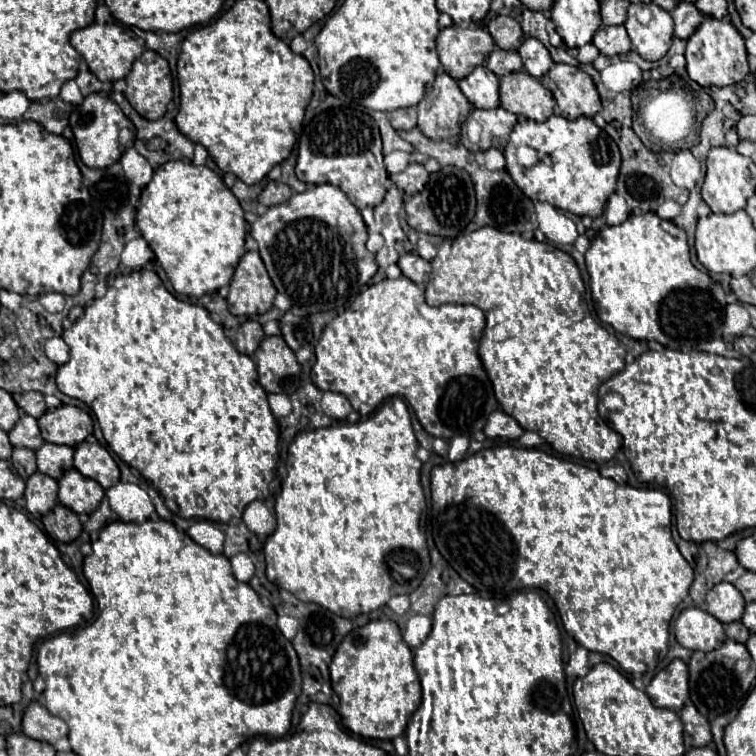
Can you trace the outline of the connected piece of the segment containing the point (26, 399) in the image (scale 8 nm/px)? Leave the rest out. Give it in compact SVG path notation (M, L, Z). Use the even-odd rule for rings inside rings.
M27 391L27 393L23 393L21 399L19 399L19 407L21 407L27 415L31 415L31 417L35 417L35 419L39 419L39 417L45 413L45 409L47 409L45 397L43 397L41 393L37 393L37 391Z

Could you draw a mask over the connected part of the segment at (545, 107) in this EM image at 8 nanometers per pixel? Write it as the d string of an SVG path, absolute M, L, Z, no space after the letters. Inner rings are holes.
M525 71L503 75L501 79L501 107L509 113L523 115L533 121L547 121L553 115L555 99L549 89L541 85L539 79Z

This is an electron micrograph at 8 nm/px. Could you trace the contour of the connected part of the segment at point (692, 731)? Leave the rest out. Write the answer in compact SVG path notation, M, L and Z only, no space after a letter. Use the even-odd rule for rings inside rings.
M687 703L679 713L685 725L685 745L687 747L705 747L711 743L711 727L709 721L695 709L695 705Z

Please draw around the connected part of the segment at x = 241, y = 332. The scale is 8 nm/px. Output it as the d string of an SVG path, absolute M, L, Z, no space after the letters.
M249 319L245 323L241 323L241 327L237 329L237 337L235 337L235 347L239 353L245 353L245 355L253 355L255 349L259 347L261 339L265 337L263 333L263 327L255 321L255 319Z

